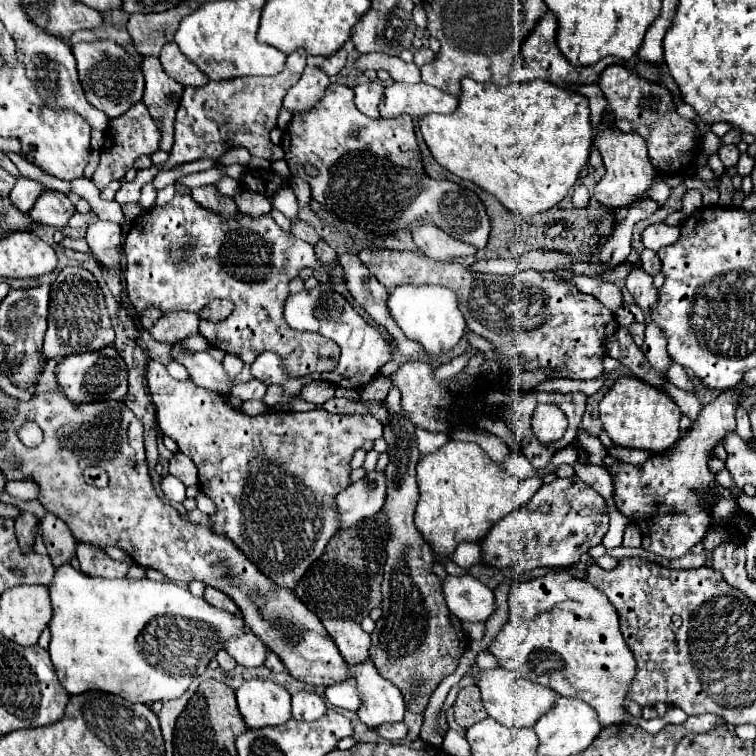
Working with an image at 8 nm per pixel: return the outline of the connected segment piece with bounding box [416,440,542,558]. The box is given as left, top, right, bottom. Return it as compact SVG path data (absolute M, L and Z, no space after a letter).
M448 440L416 464L420 500L416 528L438 556L448 558L460 542L482 542L488 530L508 512L524 506L542 486L542 478L516 480L500 468L478 444Z

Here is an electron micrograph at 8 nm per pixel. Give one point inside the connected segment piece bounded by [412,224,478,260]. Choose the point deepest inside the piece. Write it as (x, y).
(431, 240)

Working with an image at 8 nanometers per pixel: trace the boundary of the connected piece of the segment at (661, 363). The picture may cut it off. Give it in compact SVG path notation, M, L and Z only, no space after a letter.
M654 324L646 326L646 338L644 338L644 344L640 346L640 350L644 352L644 356L648 358L652 368L660 370L662 374L668 374L672 360L666 354L666 338L658 330L658 326L654 326Z

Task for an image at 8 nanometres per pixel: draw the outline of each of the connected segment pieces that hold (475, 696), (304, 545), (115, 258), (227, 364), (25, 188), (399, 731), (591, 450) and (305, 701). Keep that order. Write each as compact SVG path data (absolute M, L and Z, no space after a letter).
M466 686L458 692L458 698L454 702L454 718L462 728L470 728L478 720L486 718L486 710L480 700L480 692L476 686Z
M150 360L150 364L148 364L146 382L148 382L152 402L156 404L156 420L158 420L158 426L160 426L162 434L170 436L178 444L180 452L184 452L188 458L192 458L192 462L198 468L198 476L200 476L198 486L200 486L200 490L208 498L212 498L216 508L218 508L218 512L214 516L210 516L214 532L228 536L278 586L294 588L298 584L298 580L304 576L304 572L308 570L308 566L318 556L322 556L328 540L338 532L338 514L336 514L336 508L334 508L334 498L336 498L338 492L342 492L344 488L350 486L350 460L352 460L352 454L364 444L364 440L380 438L382 436L382 424L372 414L330 414L322 408L316 408L316 410L310 410L310 412L266 412L266 414L260 414L260 416L246 416L244 412L232 410L226 404L226 398L222 398L220 394L214 394L214 392L204 390L200 386L194 386L192 380L186 380L186 382L174 380L166 372L164 364L154 362L154 360Z
M96 220L88 226L86 242L98 256L102 268L116 266L122 260L122 228L116 222Z
M226 354L224 360L222 360L222 364L224 364L224 368L226 368L226 372L228 372L230 378L236 378L236 374L238 374L238 372L242 370L242 366L244 366L244 362L242 362L238 356L234 356L234 354Z
M16 178L16 184L10 192L10 202L20 210L20 212L28 212L36 198L42 194L42 190L46 190L42 184L34 182L34 180L28 180L28 178Z
M392 722L392 724L382 724L380 728L376 728L376 732L386 740L404 740L408 728L404 722Z
M578 434L578 440L580 440L582 448L584 448L586 454L588 454L589 464L604 467L601 463L603 463L604 458L608 456L608 452L606 452L606 448L602 446L602 442L600 442L596 436L584 436L584 434Z
M314 690L292 694L292 716L296 720L318 720L322 714L326 714L326 704Z

